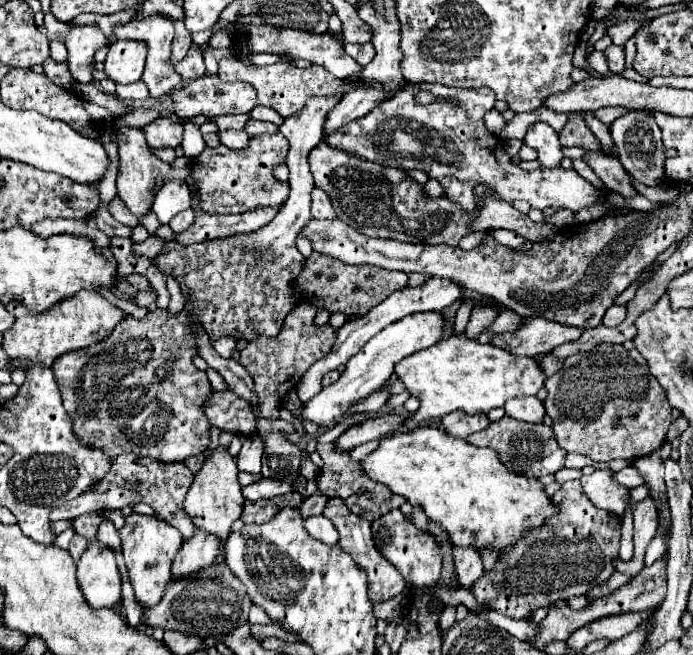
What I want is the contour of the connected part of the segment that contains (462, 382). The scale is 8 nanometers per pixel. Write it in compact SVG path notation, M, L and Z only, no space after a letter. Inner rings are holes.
M450 335L424 351L408 355L396 363L396 375L408 393L422 401L422 421L452 411L488 413L494 407L504 407L510 397L536 395L544 387L544 375L534 359L512 355L494 345L480 345L466 335Z

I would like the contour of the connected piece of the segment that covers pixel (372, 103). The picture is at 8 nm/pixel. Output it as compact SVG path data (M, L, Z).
M380 85L356 87L356 91L350 91L348 95L344 95L342 101L332 111L328 111L326 121L324 121L324 139L328 135L344 129L350 121L364 117L382 101L384 101L384 95L382 95Z

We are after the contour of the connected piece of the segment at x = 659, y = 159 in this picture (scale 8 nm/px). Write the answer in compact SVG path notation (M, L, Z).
M628 111L620 119L610 125L610 135L620 151L620 163L624 169L636 177L640 183L654 187L662 181L664 175L664 149L660 139L660 127L656 125L654 117L644 111Z

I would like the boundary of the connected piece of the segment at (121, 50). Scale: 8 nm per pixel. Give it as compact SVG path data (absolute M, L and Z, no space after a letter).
M114 41L108 47L104 71L116 83L134 83L142 77L146 59L146 43L142 41Z

